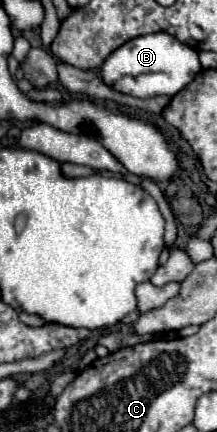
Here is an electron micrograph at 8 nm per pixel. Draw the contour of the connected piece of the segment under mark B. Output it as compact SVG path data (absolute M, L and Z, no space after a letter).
M149 33L145 37L135 37L133 41L127 41L121 45L121 49L115 49L101 67L103 83L135 95L139 99L157 97L157 95L169 95L173 97L179 93L193 77L201 71L199 55L195 49L189 49L189 45L181 45L175 37L169 37L169 33Z

